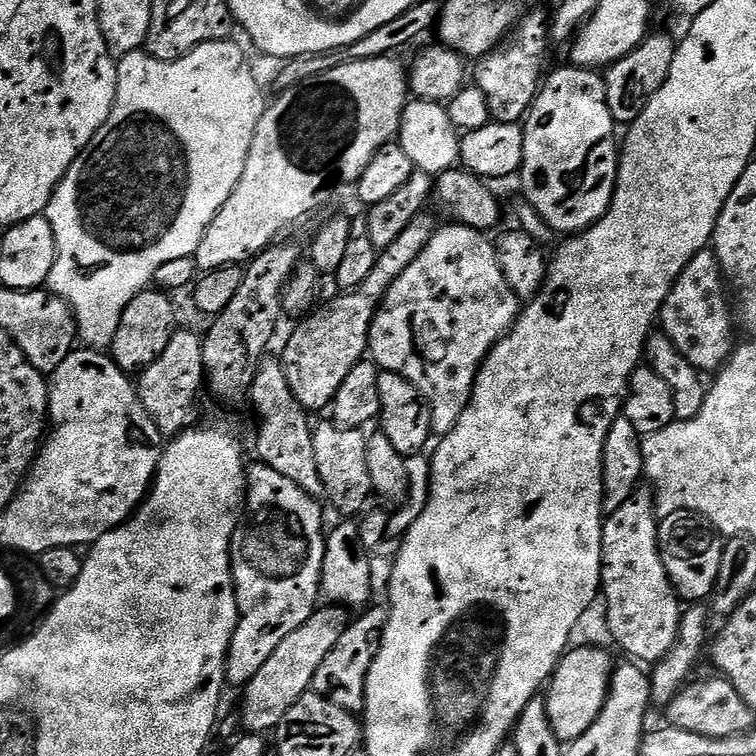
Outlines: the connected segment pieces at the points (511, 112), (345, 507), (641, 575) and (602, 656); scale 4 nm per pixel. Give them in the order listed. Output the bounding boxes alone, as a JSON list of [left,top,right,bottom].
[[472,10,550,124],[314,422,373,518],[600,487,682,666],[546,647,614,742]]

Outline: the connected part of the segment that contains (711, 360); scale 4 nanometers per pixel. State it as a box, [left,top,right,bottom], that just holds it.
[658,247,734,374]

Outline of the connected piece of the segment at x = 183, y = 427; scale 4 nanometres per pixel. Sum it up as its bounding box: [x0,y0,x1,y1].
[136,330,205,438]

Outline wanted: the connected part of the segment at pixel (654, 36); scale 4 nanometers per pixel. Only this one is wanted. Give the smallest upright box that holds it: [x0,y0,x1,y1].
[603,31,677,126]

